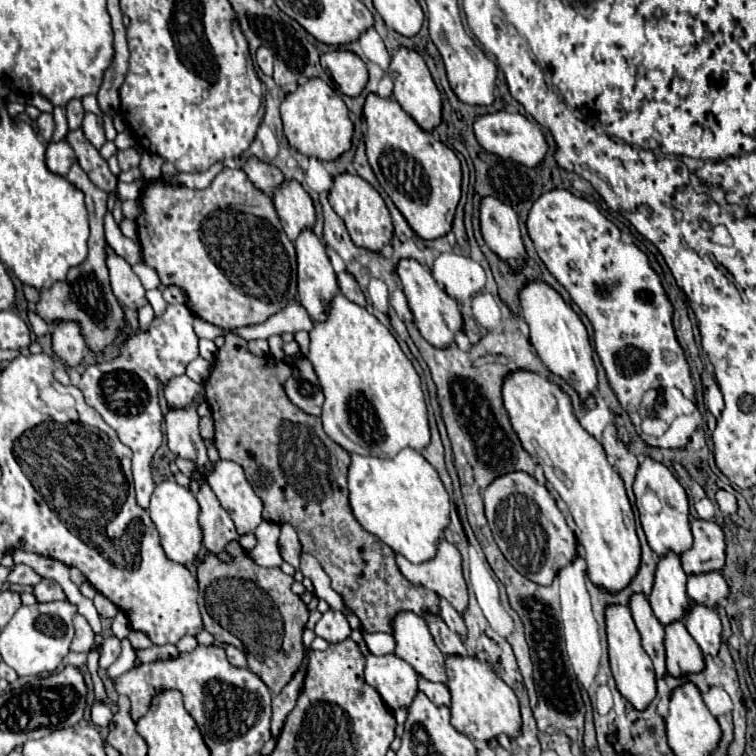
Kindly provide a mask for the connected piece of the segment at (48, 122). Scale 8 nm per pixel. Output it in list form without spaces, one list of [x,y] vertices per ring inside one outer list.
[[[41,114],[41,116],[37,118],[37,128],[39,128],[39,134],[49,142],[51,136],[53,136],[53,130],[55,130],[53,116],[51,116],[51,114]]]

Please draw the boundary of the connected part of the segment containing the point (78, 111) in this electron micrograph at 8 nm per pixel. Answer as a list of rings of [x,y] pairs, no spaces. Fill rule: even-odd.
[[[71,100],[67,106],[67,120],[69,120],[69,130],[77,130],[81,126],[81,120],[85,116],[85,110],[81,106],[81,100]]]

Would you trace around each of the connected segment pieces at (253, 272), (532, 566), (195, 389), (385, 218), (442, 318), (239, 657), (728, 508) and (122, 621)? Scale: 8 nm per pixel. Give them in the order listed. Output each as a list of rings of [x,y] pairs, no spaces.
[[[225,168],[221,170],[213,182],[203,188],[203,190],[193,190],[181,184],[171,184],[165,180],[151,180],[145,184],[145,188],[141,190],[139,196],[139,216],[137,216],[137,238],[141,242],[141,256],[143,262],[151,268],[157,270],[157,274],[161,276],[163,286],[177,286],[183,290],[185,298],[187,298],[187,308],[201,320],[211,322],[215,326],[221,328],[239,328],[239,326],[251,326],[251,324],[261,324],[265,322],[269,316],[273,316],[273,312],[279,312],[289,300],[297,298],[297,258],[295,258],[295,248],[293,242],[285,236],[281,222],[277,220],[277,212],[273,208],[273,202],[267,194],[263,194],[259,188],[253,186],[253,182],[245,176],[245,172],[241,168]]]
[[[525,472],[501,476],[485,490],[485,516],[503,556],[509,560],[509,564],[513,564],[513,568],[517,568],[519,574],[535,584],[549,586],[557,572],[575,558],[577,540],[567,526],[565,516],[557,508],[555,498],[543,484]]]
[[[181,374],[181,376],[171,378],[171,380],[165,384],[163,392],[165,392],[167,404],[169,404],[171,408],[183,408],[185,404],[189,404],[189,400],[193,400],[193,396],[203,394],[205,390],[203,390],[201,384],[193,382],[193,380],[187,378],[185,374]]]
[[[351,174],[337,176],[333,182],[333,190],[329,194],[329,202],[331,202],[333,210],[343,218],[353,244],[367,248],[371,252],[381,252],[383,246],[391,242],[391,238],[393,238],[391,214],[383,202],[383,198],[379,196],[379,192],[373,186],[369,186],[361,176],[351,176]]]
[[[401,260],[397,266],[397,274],[401,278],[409,308],[413,312],[413,322],[419,328],[421,336],[435,348],[451,346],[455,342],[455,334],[463,330],[463,316],[459,312],[459,304],[433,280],[431,270],[421,266],[417,260]]]
[[[225,646],[225,652],[227,652],[227,658],[233,666],[237,668],[247,668],[247,658],[245,658],[245,652],[237,650],[235,646]]]
[[[719,490],[717,492],[717,504],[719,504],[719,510],[723,514],[735,514],[737,512],[737,500],[733,494],[725,492],[725,490]]]
[[[119,612],[115,618],[113,618],[113,634],[119,638],[119,640],[123,640],[123,638],[127,638],[127,634],[129,634],[129,624],[127,624],[127,616],[123,614],[123,612]]]

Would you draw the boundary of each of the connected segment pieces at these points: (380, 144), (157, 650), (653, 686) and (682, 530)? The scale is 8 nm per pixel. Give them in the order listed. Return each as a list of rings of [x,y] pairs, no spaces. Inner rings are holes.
[[[369,94],[363,114],[367,122],[365,146],[369,164],[407,224],[423,240],[449,234],[461,200],[461,164],[455,152],[435,140],[431,132],[421,130],[395,100]]]
[[[165,644],[165,646],[151,646],[149,650],[141,650],[137,654],[141,656],[141,662],[155,662],[155,660],[177,658],[179,650],[173,644]]]
[[[609,606],[609,612],[605,612],[605,616],[607,616],[609,660],[611,660],[611,670],[613,670],[617,690],[621,692],[623,698],[627,698],[631,702],[633,708],[645,710],[657,694],[657,680],[655,680],[655,672],[653,672],[653,662],[641,646],[641,638],[633,624],[631,610],[621,608],[621,606]]]
[[[647,458],[643,464],[639,464],[633,492],[637,498],[641,526],[645,530],[651,550],[657,556],[667,556],[669,552],[681,556],[683,552],[687,552],[693,544],[691,528],[689,528],[689,502],[687,502],[687,494],[685,494],[683,486],[677,482],[677,478],[663,464]]]

